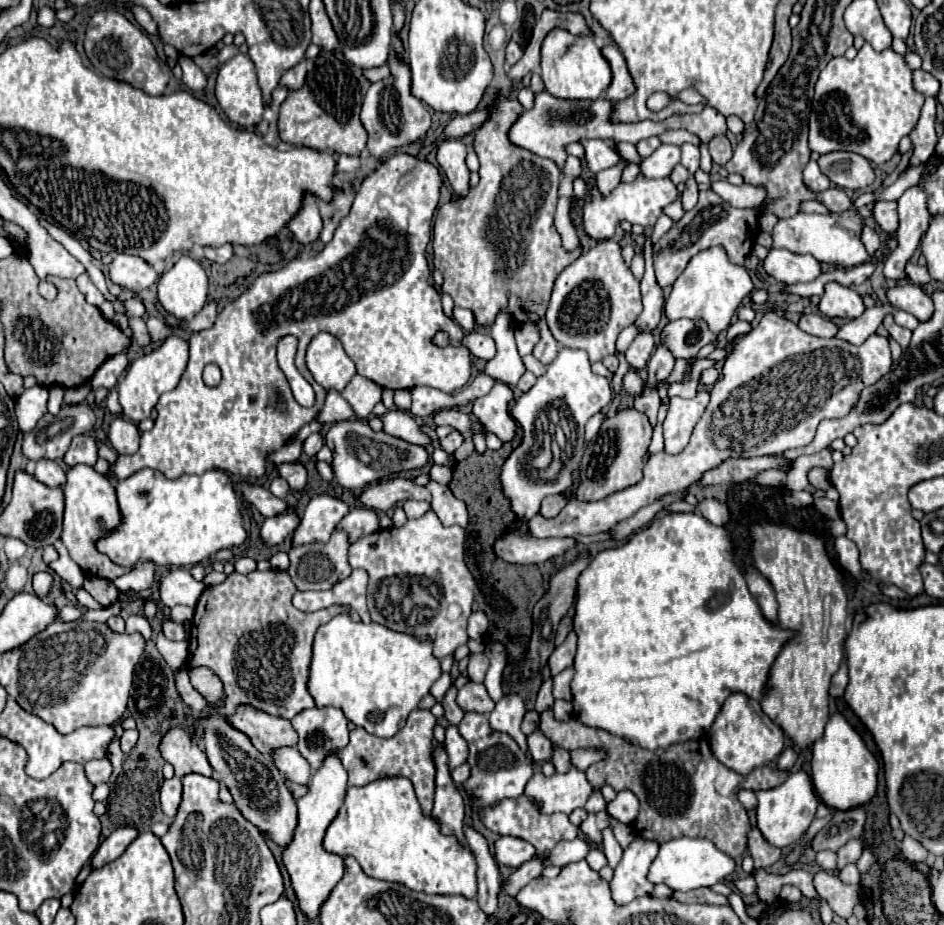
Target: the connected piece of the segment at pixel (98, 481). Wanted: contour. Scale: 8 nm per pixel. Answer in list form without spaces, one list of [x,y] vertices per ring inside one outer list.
[[[74,465],[68,471],[68,481],[64,485],[66,495],[66,511],[64,511],[64,531],[62,531],[62,543],[68,547],[70,557],[80,565],[80,569],[88,577],[102,577],[108,581],[114,581],[116,577],[122,577],[132,571],[132,567],[122,567],[110,561],[108,555],[98,553],[96,541],[112,535],[122,525],[122,513],[116,501],[116,489],[110,485],[110,481],[96,473],[94,467],[88,465]]]

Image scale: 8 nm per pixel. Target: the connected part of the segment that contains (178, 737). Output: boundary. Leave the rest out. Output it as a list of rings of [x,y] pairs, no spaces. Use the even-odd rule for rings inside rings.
[[[182,725],[170,729],[160,745],[164,761],[168,761],[178,777],[184,777],[188,773],[200,773],[204,777],[214,777],[214,771],[206,759],[206,753],[200,751],[200,745],[194,745],[190,741],[190,735]]]

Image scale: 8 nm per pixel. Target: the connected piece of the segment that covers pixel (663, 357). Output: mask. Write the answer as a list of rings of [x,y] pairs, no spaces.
[[[664,343],[658,345],[656,351],[652,353],[652,359],[650,359],[648,367],[646,367],[650,385],[654,385],[654,381],[662,381],[662,377],[668,377],[670,371],[672,371],[672,367],[674,367],[674,361],[676,359],[674,359],[672,351]]]

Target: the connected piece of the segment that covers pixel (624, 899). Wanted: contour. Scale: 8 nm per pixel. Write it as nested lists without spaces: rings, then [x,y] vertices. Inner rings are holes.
[[[640,835],[624,849],[624,855],[614,871],[614,879],[610,881],[612,897],[618,905],[626,905],[636,897],[650,895],[654,885],[646,879],[652,861],[658,855],[660,845],[656,841],[648,841]]]

